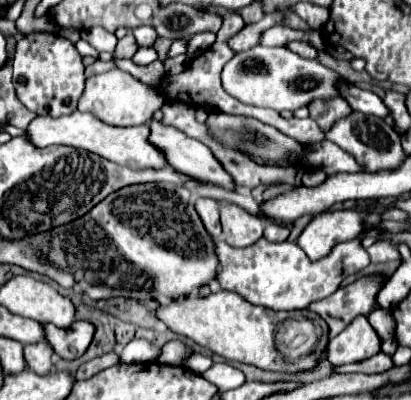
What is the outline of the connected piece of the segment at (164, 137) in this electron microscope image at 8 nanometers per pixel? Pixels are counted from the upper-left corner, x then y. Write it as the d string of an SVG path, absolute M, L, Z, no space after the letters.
M152 119L150 121L150 145L160 149L164 159L166 159L166 163L172 165L174 169L178 169L180 173L196 177L196 179L202 179L202 181L208 181L212 185L218 185L218 187L224 187L224 189L230 189L230 191L234 189L232 177L224 171L220 161L216 157L212 157L212 151L206 145L202 145L200 141L190 139L188 135L180 133L176 127L170 127L170 125L164 125L162 121Z

